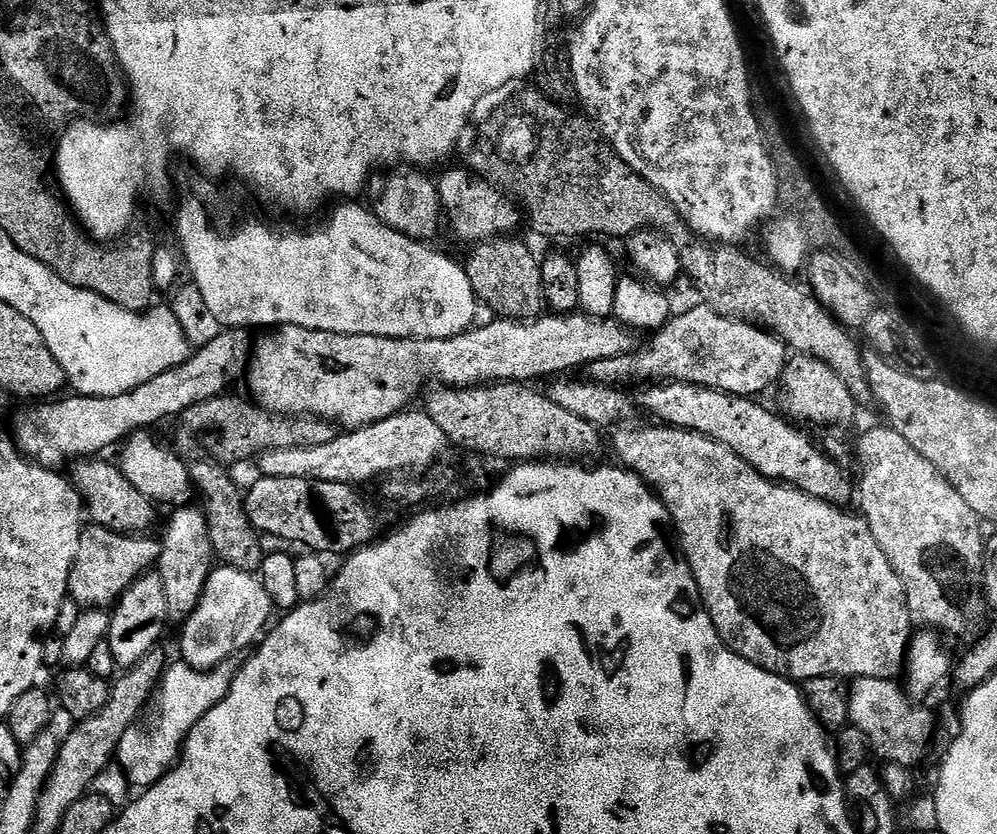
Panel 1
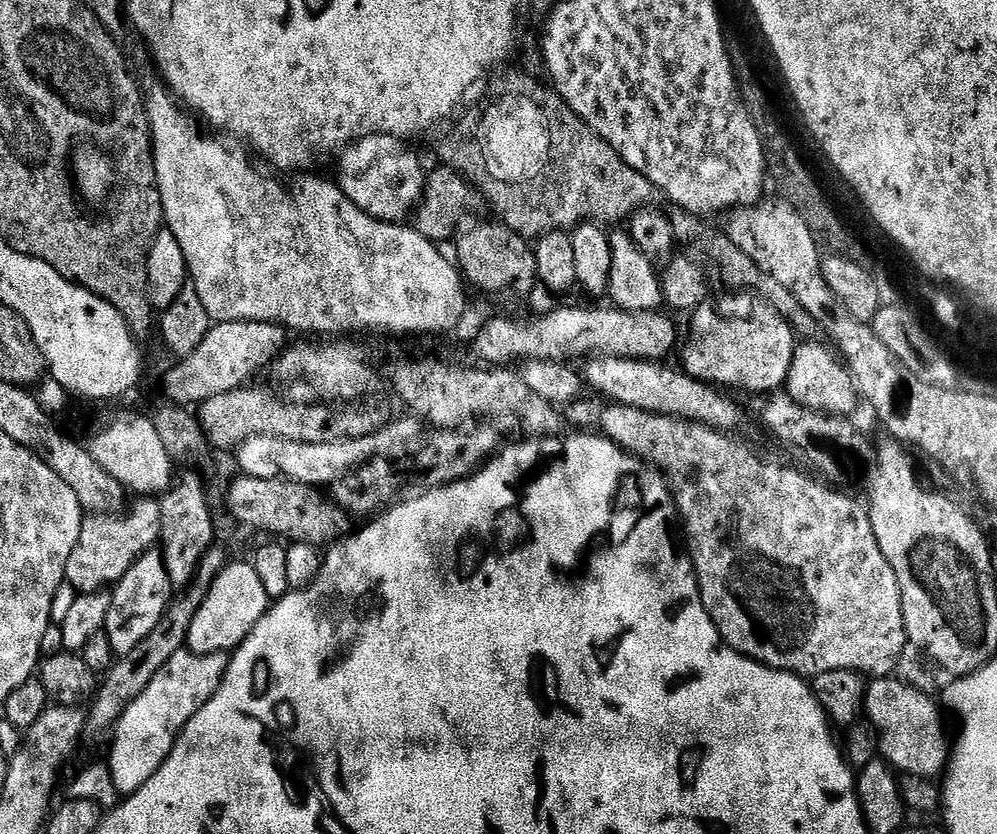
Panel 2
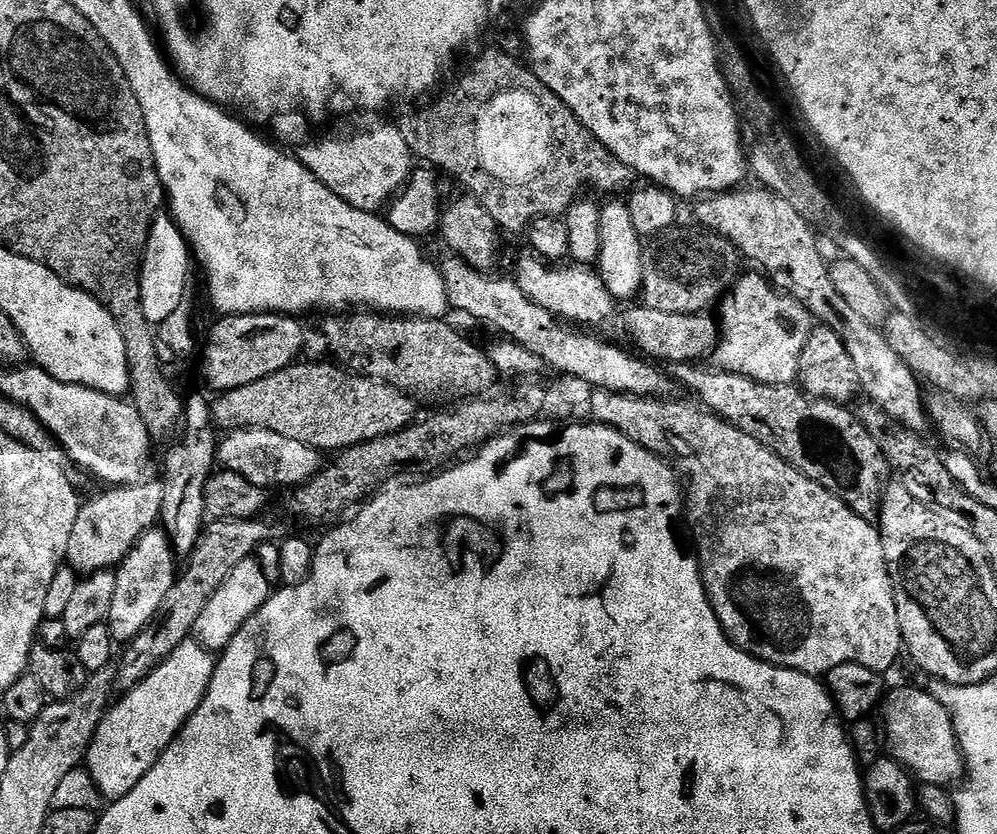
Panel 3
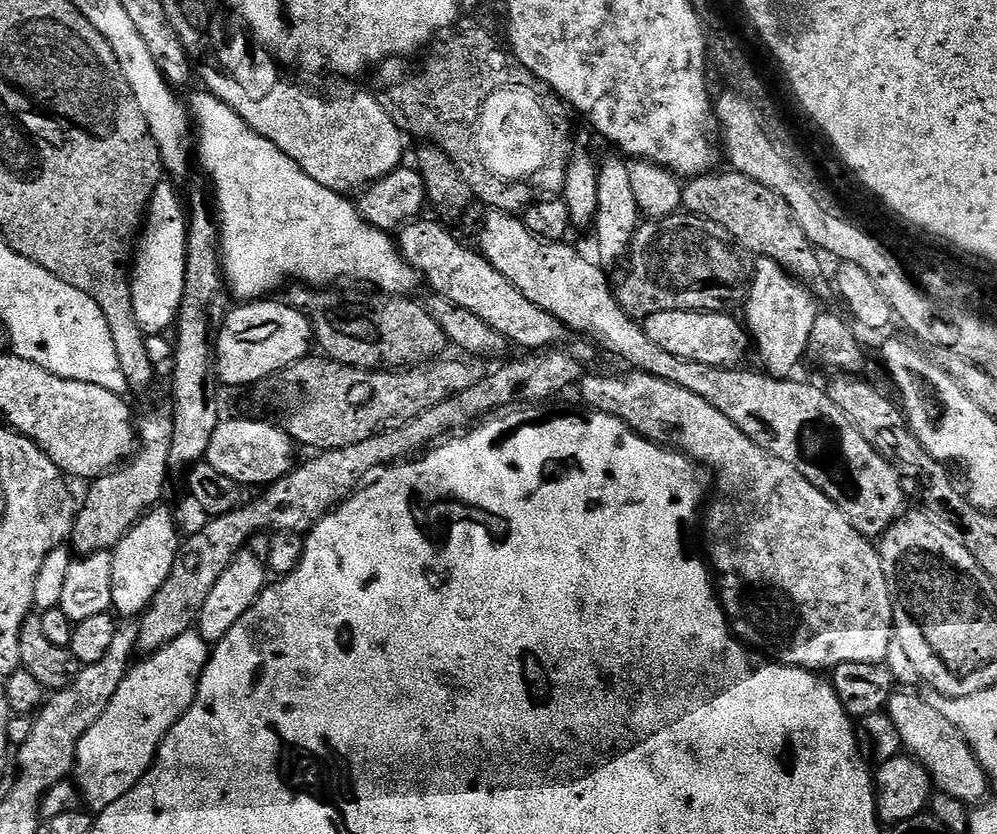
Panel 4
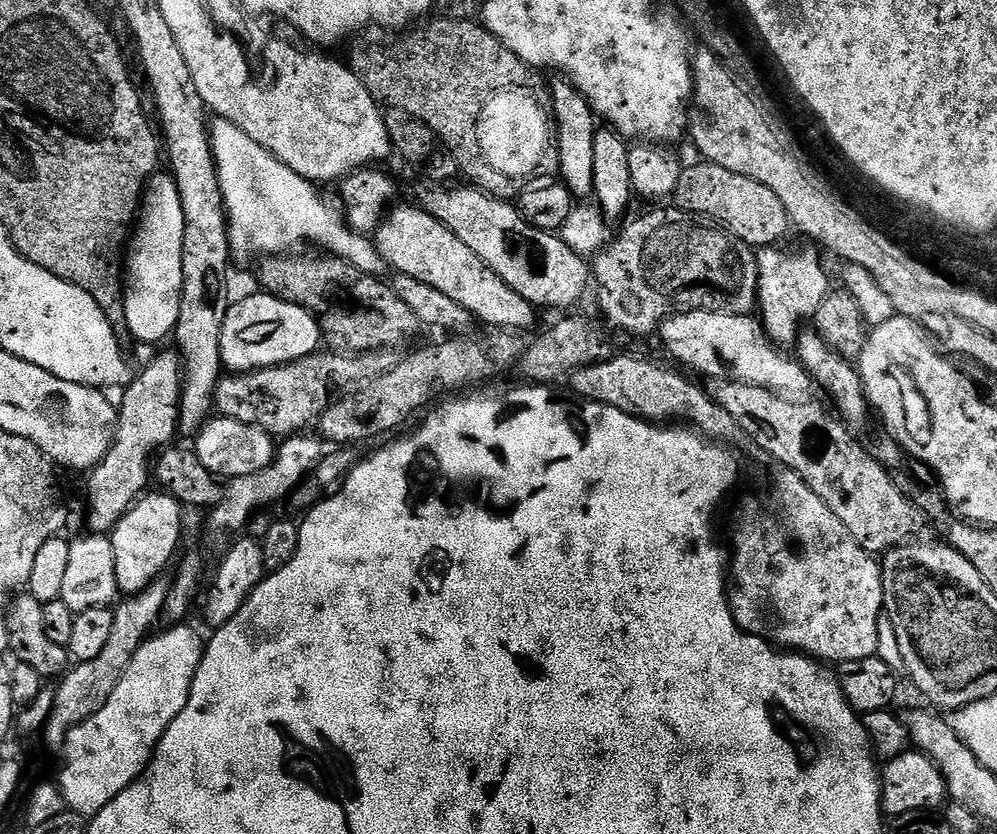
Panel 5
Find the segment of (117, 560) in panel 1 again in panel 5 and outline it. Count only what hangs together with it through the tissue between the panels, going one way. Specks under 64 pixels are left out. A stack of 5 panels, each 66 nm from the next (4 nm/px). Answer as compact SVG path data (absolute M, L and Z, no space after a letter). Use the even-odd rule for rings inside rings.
M171 351L158 353L123 389L124 405L121 403L118 408L118 423L110 450L87 477L91 488L88 492L88 524L93 533L111 533L116 523L149 491L150 465L154 457L178 436L185 365L179 351Z

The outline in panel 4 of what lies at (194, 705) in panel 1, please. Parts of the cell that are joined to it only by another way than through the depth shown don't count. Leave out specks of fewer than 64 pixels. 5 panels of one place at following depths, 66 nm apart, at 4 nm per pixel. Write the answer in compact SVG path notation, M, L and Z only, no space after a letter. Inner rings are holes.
M193 630L182 634L182 638L174 638L174 642L162 646L162 650L145 655L141 664L140 661L133 663L128 669L122 686L118 686L118 694L114 694L114 698L110 698L110 706L102 710L102 718L98 718L98 722L94 722L94 726L90 726L90 730L86 730L78 742L74 783L80 789L83 803L93 813L98 814L106 810L106 806L114 806L118 798L134 790L136 783L152 767L166 734L194 702L209 655L209 641L202 639L199 631Z

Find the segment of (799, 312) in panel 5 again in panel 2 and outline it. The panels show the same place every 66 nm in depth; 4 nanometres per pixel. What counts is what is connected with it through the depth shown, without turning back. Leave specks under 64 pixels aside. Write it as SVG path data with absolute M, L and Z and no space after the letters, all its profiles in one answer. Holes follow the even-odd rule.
M712 302L699 304L691 313L688 341L683 341L678 352L679 367L695 380L725 389L741 388L744 392L763 394L783 389L788 383L798 336L778 309L763 307L753 316L723 316Z

